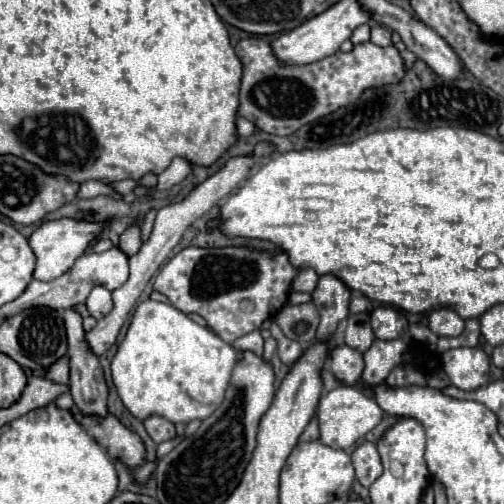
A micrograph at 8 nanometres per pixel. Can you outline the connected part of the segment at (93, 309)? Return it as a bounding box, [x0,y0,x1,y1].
[87,286,113,320]

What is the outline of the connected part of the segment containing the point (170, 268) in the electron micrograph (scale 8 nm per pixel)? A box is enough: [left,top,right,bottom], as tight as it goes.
[153,246,301,342]

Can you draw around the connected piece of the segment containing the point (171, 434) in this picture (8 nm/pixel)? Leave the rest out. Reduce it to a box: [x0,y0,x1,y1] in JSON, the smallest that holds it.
[143,416,177,444]

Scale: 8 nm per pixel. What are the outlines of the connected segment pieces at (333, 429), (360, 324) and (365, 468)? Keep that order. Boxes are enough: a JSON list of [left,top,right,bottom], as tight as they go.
[[317,386,385,450],[345,314,375,352],[351,442,383,488]]

